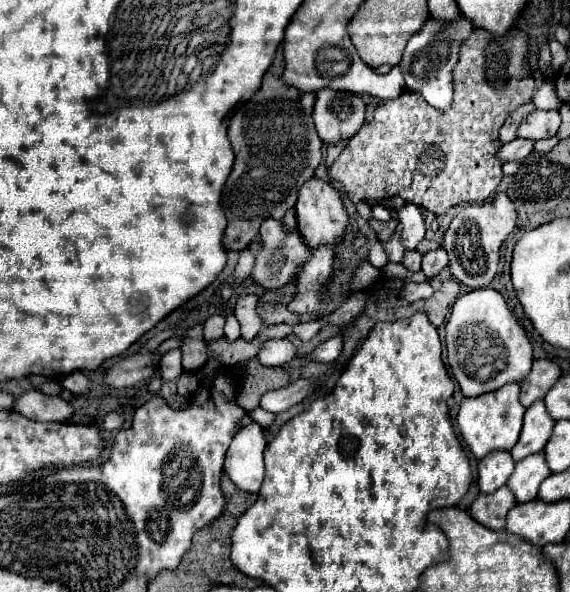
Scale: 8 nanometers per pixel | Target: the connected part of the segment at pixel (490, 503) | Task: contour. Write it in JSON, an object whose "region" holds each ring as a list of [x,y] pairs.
{"region":[[[500,487],[492,495],[478,495],[470,507],[470,515],[484,527],[492,531],[502,531],[506,523],[506,513],[516,505],[510,489]]]}

